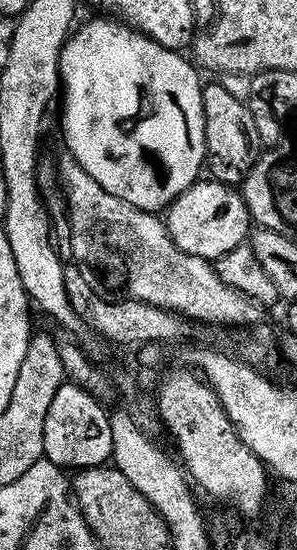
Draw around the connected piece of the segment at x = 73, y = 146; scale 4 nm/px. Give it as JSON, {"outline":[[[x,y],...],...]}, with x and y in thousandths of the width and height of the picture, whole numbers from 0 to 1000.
{"outline":[[[377,31],[337,33],[350,35],[290,44],[273,56],[269,51],[253,55],[202,100],[219,269],[374,356],[481,384],[562,385],[620,349],[643,344],[663,324],[657,307],[599,295],[603,289],[616,282],[646,289],[700,282],[700,265],[680,247],[694,238],[694,213],[677,131],[657,120],[646,124],[616,98],[566,93],[455,49]]]}

